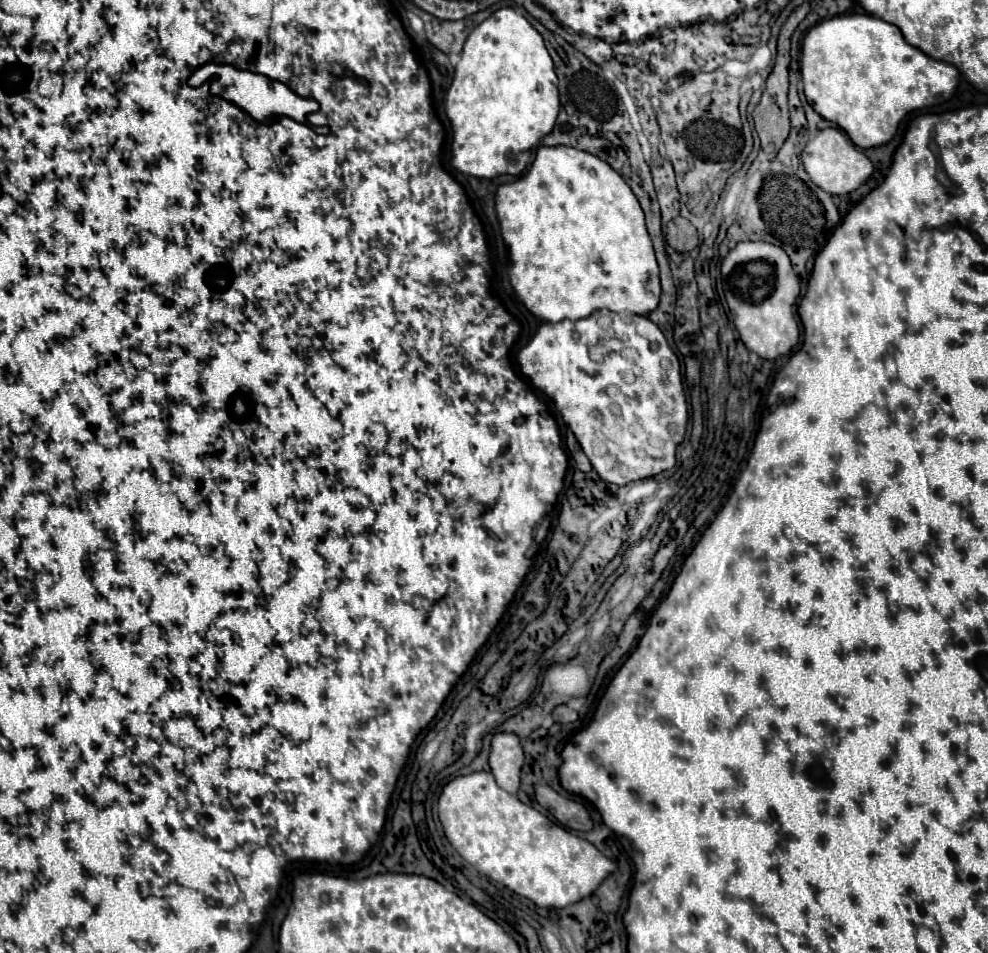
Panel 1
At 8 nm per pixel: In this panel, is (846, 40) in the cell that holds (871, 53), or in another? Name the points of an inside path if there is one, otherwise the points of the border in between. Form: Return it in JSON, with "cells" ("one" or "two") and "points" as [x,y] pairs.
{"cells":"one","points":[[859,45]]}

